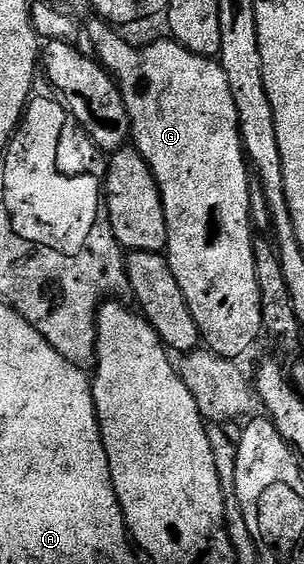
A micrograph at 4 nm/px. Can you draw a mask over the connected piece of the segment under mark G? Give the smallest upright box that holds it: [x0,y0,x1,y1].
[90,18,263,361]

